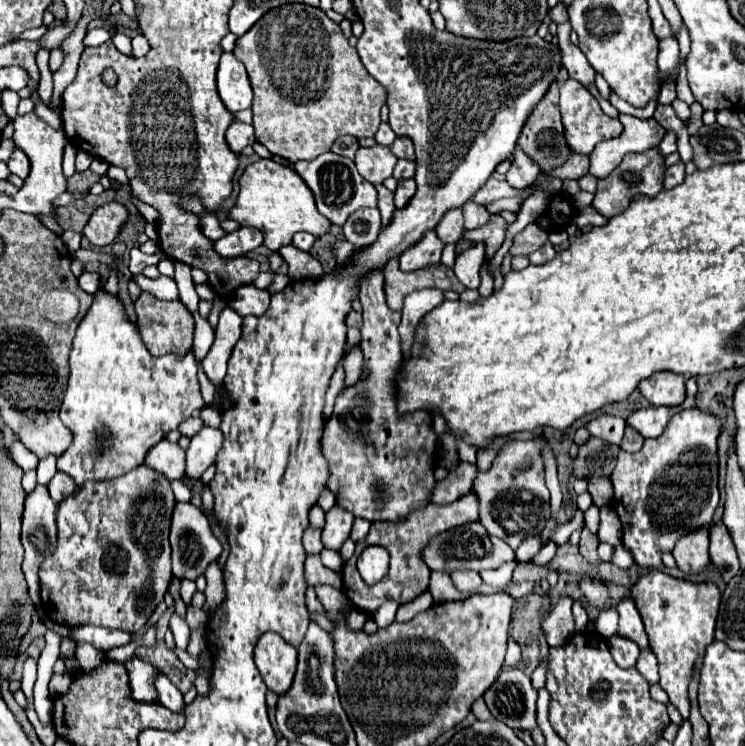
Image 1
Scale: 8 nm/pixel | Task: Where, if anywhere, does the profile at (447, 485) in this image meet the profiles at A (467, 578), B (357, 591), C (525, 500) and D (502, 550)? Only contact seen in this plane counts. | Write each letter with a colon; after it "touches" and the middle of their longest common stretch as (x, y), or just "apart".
A: apart
B: touches (451, 501)
C: touches (473, 481)
D: apart

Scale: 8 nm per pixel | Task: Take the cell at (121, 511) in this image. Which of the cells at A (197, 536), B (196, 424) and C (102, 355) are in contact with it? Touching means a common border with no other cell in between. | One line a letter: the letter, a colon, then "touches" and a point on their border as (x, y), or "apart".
A: touches (169, 541)
B: apart
C: touches (110, 478)

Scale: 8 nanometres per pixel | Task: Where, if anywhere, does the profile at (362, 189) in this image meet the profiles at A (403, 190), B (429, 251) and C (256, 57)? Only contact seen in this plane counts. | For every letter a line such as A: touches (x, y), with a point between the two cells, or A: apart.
A: apart
B: apart
C: touches (311, 159)

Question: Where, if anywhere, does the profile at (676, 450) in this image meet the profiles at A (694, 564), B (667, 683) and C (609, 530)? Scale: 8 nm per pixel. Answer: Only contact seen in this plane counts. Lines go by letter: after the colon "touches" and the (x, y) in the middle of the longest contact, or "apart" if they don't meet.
A: touches (686, 534)
B: touches (653, 570)
C: touches (620, 521)

